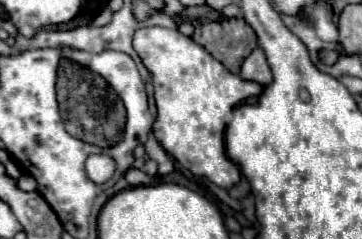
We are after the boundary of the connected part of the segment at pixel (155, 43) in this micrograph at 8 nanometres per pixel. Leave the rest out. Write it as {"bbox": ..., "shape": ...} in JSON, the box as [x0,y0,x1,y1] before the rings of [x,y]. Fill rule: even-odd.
{"bbox":[133,28,263,188],"shape":[[[139,28],[133,38],[133,48],[153,76],[157,104],[153,134],[159,144],[191,174],[209,178],[221,188],[237,184],[241,172],[225,154],[223,132],[233,108],[247,98],[261,96],[263,86],[231,74],[203,46],[175,28]]]}

